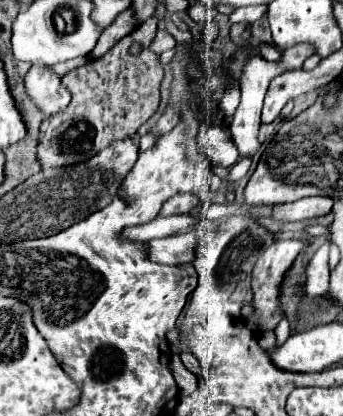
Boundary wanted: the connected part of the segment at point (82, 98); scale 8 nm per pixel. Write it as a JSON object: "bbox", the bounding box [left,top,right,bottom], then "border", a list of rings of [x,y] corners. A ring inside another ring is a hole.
{"bbox":[38,18,164,166],"border":[[[158,18],[146,20],[130,36],[124,36],[106,56],[88,62],[64,76],[64,84],[72,92],[72,102],[66,110],[50,116],[40,126],[38,158],[44,166],[70,166],[86,162],[114,140],[132,138],[134,132],[158,110],[160,82],[164,68],[158,54],[148,46],[158,30]],[[140,42],[144,50],[138,56],[130,54],[130,46]]]}

